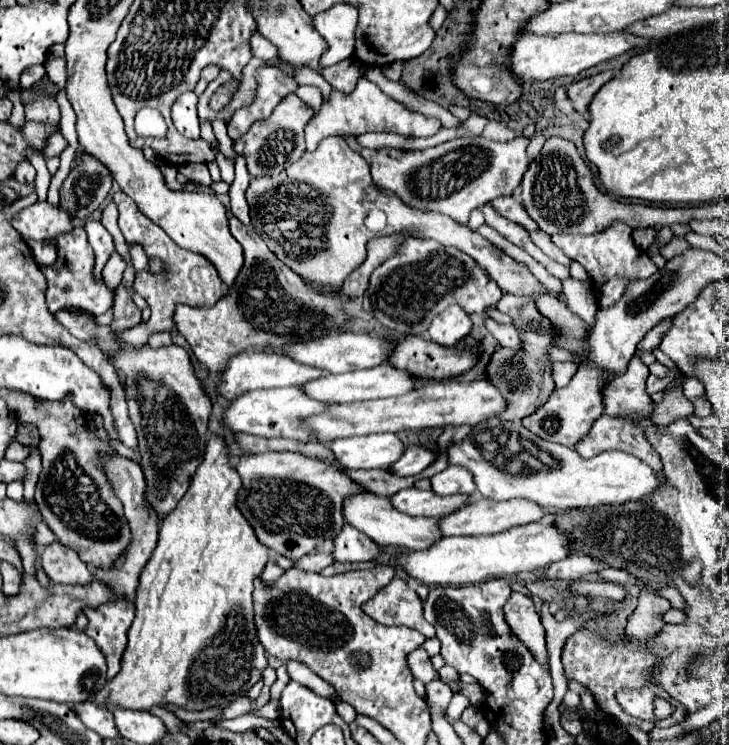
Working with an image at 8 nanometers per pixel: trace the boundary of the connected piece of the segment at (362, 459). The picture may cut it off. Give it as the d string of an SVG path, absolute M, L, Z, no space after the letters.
M396 434L352 436L332 442L336 460L350 470L388 468L400 458L400 454L404 454L404 450L404 442Z

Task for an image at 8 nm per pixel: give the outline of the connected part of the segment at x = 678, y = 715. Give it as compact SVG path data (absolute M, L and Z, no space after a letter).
M670 700L670 702L672 702L672 706L674 706L676 710L674 710L672 718L668 718L666 722L656 724L658 728L668 728L668 726L674 726L674 724L682 724L682 722L688 718L688 710L684 710L684 706L682 706L682 704L678 704L676 700Z

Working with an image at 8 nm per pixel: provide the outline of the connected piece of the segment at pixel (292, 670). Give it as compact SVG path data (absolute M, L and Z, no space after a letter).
M286 662L286 666L288 666L288 674L290 674L292 680L296 680L296 682L304 684L306 688L310 688L312 692L316 692L316 694L320 694L320 696L336 702L336 698L338 698L336 690L332 690L330 684L326 684L324 680L320 680L308 666L298 664L298 662Z

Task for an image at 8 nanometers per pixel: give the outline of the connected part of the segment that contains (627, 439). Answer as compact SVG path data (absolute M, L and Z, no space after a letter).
M602 416L596 420L592 430L576 444L576 450L584 458L592 458L604 450L624 450L642 462L648 462L656 472L662 472L660 456L654 454L652 446L644 438L642 428L638 428L630 418L610 418Z

